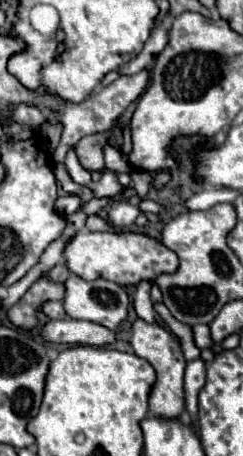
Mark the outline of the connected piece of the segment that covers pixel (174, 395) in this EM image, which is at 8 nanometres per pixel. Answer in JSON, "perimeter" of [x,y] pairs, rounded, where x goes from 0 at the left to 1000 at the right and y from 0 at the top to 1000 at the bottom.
{"perimeter":[[[564,702],[547,711],[547,732],[531,754],[547,759],[556,776],[572,785],[597,785],[646,816],[646,838],[613,868],[613,904],[630,912],[679,917],[679,921],[737,921],[761,899],[761,868],[753,868],[753,816],[761,816],[761,785],[745,772],[737,750],[712,741],[704,728],[687,728],[654,711],[613,711],[597,702]]]}

